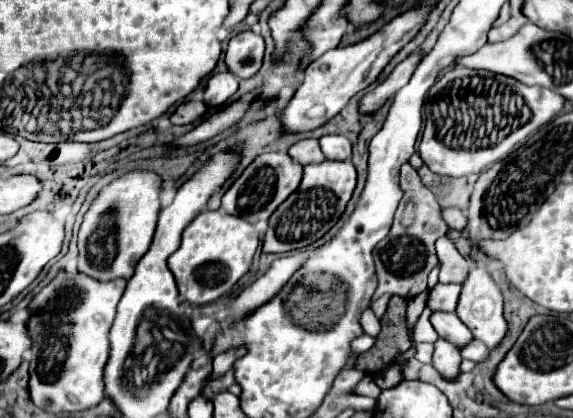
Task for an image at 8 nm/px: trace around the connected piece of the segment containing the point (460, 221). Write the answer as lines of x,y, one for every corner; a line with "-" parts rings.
445,209
443,211
443,219
453,229
465,229
465,225
467,225
467,217
459,209

